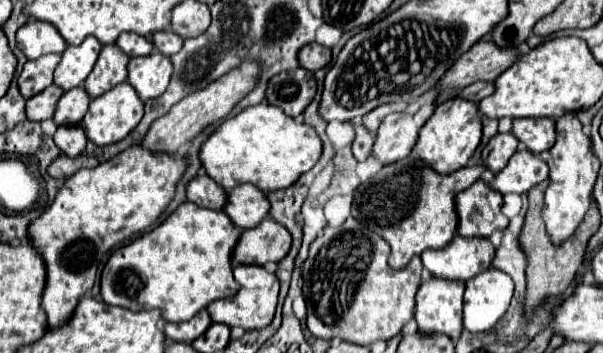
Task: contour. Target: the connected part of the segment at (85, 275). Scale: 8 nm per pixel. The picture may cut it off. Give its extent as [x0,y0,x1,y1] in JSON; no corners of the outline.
[28,144,188,328]

